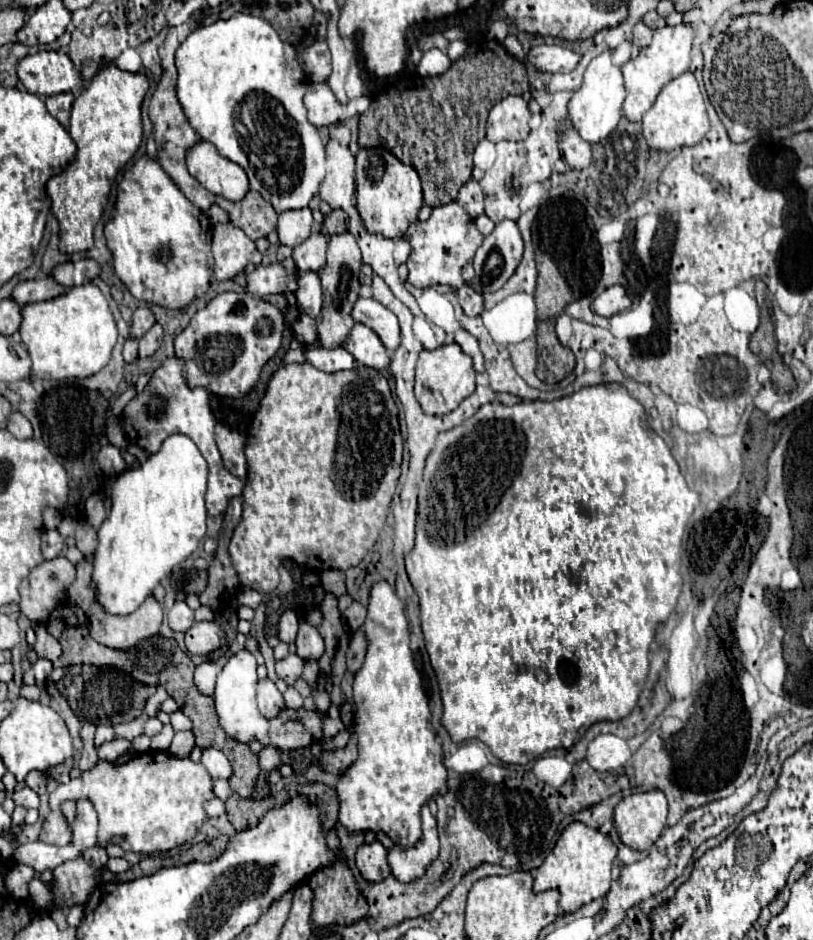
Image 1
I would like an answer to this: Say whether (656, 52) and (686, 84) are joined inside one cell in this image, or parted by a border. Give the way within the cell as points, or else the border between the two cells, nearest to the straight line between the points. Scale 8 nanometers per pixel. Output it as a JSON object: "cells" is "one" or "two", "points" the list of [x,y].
{"cells":"two","points":[[641,123],[644,114],[656,102],[656,98],[662,91],[662,88],[674,80],[674,78],[678,78],[678,76],[689,71]]}

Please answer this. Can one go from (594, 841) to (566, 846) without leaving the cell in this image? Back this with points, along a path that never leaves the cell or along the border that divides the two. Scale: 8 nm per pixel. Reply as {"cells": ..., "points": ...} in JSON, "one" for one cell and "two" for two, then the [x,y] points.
{"cells":"one","points":[[584,850]]}

